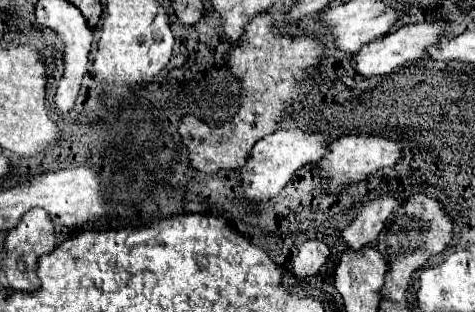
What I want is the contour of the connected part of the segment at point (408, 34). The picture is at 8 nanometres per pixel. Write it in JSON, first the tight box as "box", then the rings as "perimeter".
{"box":[356,19,448,77],"perimeter":[[[436,19],[430,23],[414,23],[414,25],[404,25],[394,33],[388,33],[372,43],[368,43],[368,47],[362,47],[356,53],[356,73],[362,77],[374,77],[374,75],[384,75],[390,73],[396,65],[404,65],[416,59],[424,59],[428,57],[426,49],[430,45],[434,45],[446,31],[448,21],[446,19]]]}

